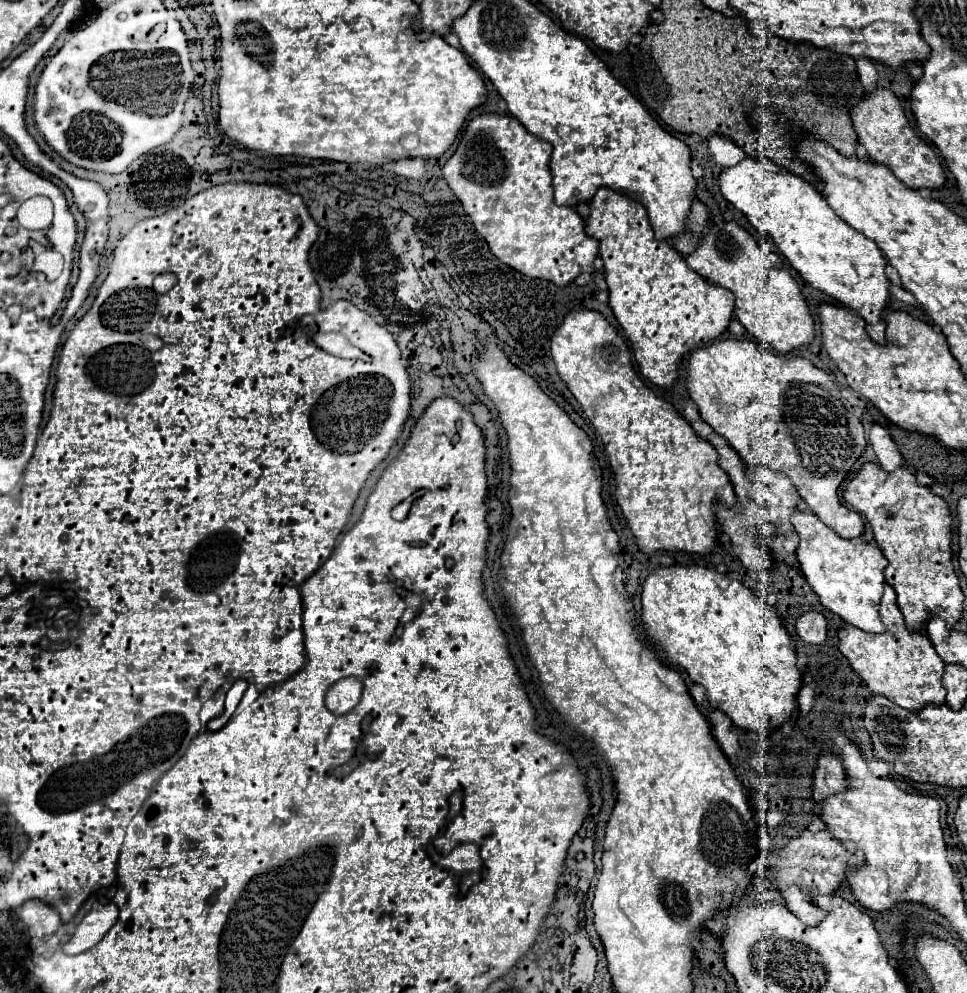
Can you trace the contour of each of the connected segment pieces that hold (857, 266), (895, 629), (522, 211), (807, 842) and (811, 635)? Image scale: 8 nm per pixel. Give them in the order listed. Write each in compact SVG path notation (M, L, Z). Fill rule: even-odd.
M746 157L742 159L738 165L728 167L720 173L718 177L720 183L720 191L722 195L738 209L742 211L750 223L754 223L754 227L760 233L766 233L774 239L778 251L788 259L788 263L816 289L820 289L822 293L838 299L842 305L854 309L868 325L868 335L874 341L884 343L884 321L882 321L882 309L886 307L888 301L888 277L884 275L884 267L886 267L886 259L880 253L878 245L864 237L862 233L858 233L854 227L850 227L846 221L842 221L832 207L826 203L826 199L802 177L792 175L790 171L784 171L782 167L778 167L776 163L764 159L754 159L754 157Z
M890 583L884 585L880 619L886 625L884 633L866 633L848 623L842 623L838 629L840 653L850 661L852 669L864 679L874 695L886 695L890 701L896 701L904 709L916 711L928 703L944 703L946 689L942 685L942 675L946 663L940 659L924 631L908 631L898 609L896 591Z
M482 113L476 115L462 131L460 143L454 155L446 161L442 175L454 195L460 199L464 211L470 215L476 231L486 239L490 251L502 263L528 277L546 279L556 285L568 285L580 273L594 271L598 241L584 233L584 219L574 209L560 207L554 203L554 187L548 167L550 155L552 145L528 133L516 117Z
M802 829L800 835L788 839L788 843L782 849L764 849L760 855L760 863L768 871L768 883L776 885L780 891L786 907L800 917L806 925L816 925L820 917L824 917L824 911L816 909L812 905L810 897L816 893L832 895L834 889L844 883L844 871L848 865L860 865L864 853L854 851L850 853L844 845L840 845L836 839L832 839L826 831L810 831Z
M804 613L796 621L796 635L810 645L822 645L826 641L826 619L820 613Z

